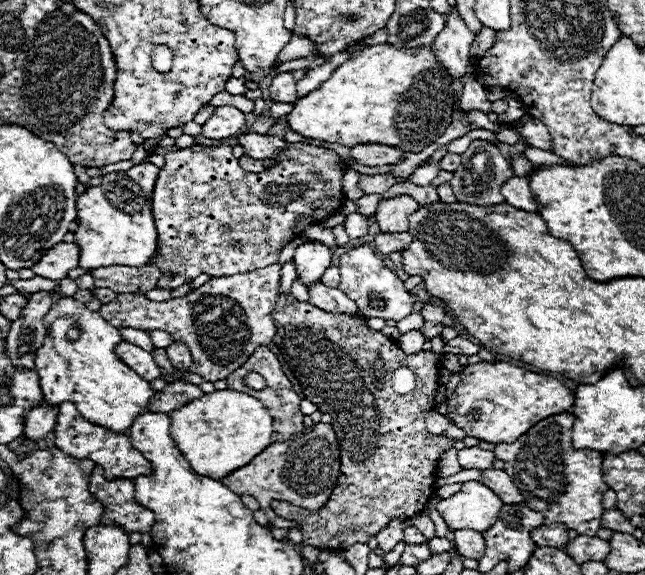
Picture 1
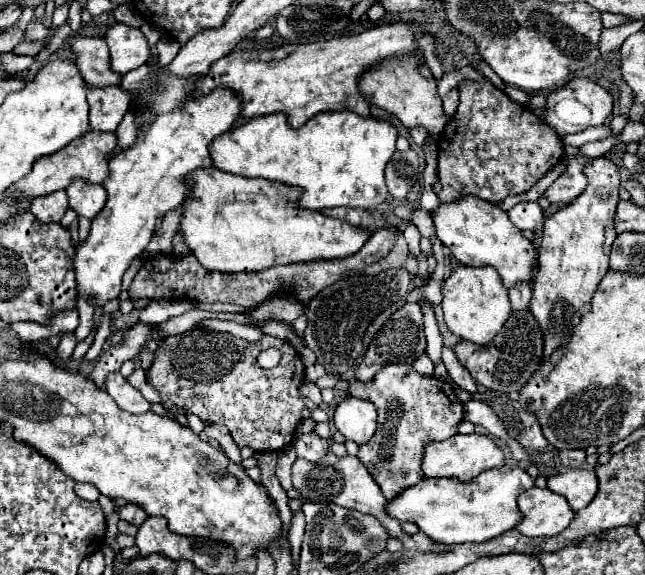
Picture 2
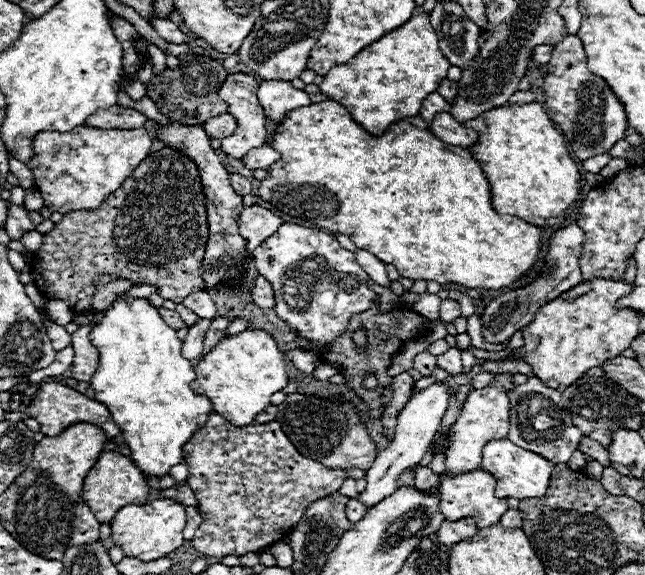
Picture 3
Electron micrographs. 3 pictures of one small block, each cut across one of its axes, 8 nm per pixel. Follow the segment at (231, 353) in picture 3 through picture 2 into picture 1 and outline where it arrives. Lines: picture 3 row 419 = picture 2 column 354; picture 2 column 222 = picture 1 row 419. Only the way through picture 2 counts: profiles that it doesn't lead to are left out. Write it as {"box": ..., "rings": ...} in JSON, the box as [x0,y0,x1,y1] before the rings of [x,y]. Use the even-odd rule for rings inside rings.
{"box":[170,390,272,480],"rings":[[[216,390],[202,398],[190,400],[186,406],[170,412],[170,434],[196,474],[222,480],[236,468],[246,466],[256,454],[272,444],[272,418],[264,404],[250,394],[236,390]]]}

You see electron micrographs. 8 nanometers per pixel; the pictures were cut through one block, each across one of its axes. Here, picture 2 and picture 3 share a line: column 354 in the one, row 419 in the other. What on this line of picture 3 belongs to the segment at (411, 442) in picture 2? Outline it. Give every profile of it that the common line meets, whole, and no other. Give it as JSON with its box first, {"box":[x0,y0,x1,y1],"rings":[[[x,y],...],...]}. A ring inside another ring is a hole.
{"box":[382,372,414,442],"rings":[[[408,372],[398,374],[392,378],[392,386],[394,386],[394,394],[392,394],[392,402],[388,404],[386,412],[382,414],[382,436],[386,436],[386,440],[390,442],[394,436],[394,428],[396,428],[396,418],[400,414],[400,410],[404,408],[410,399],[414,387],[414,380]]]}

